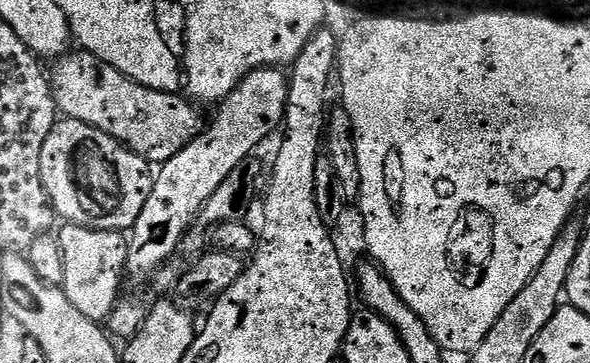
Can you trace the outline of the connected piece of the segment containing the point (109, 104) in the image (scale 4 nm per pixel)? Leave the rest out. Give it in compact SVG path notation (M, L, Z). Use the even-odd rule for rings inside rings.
M89 51L77 52L63 56L50 71L52 96L61 116L102 129L153 165L170 161L200 134L202 122L195 102L180 93L150 89Z

